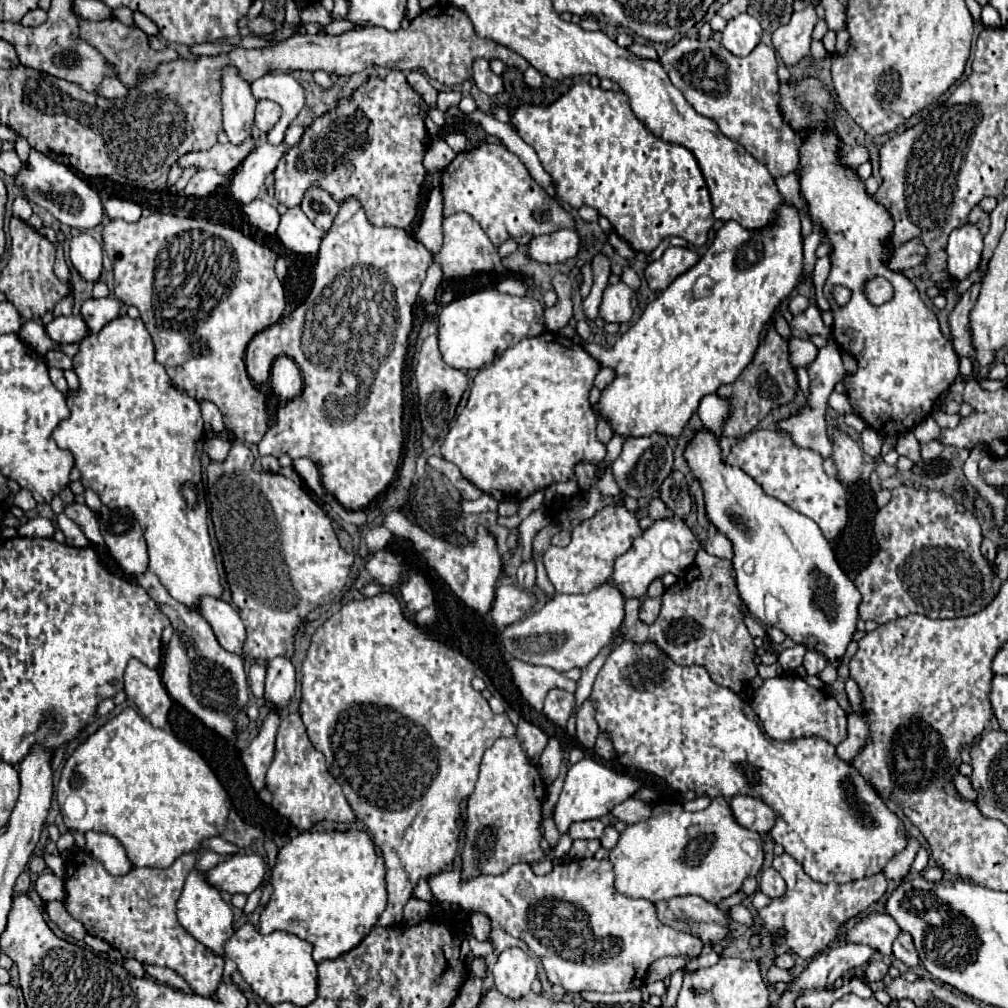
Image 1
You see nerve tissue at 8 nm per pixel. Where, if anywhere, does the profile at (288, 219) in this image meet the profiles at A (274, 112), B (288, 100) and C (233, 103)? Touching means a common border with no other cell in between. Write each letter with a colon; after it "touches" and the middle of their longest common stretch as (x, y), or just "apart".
A: apart
B: apart
C: apart

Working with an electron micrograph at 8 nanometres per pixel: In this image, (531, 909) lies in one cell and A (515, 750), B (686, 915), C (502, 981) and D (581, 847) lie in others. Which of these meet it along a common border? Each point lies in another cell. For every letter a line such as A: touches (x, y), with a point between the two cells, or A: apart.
A: touches (491, 874)
B: touches (676, 929)
C: touches (534, 956)
D: touches (583, 858)

